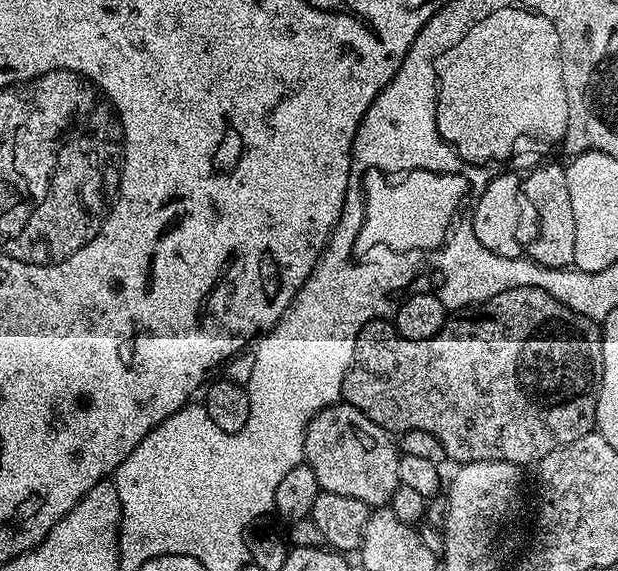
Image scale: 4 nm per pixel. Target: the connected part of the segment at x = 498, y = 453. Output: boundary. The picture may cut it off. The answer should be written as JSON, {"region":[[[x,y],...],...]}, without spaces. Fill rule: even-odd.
{"region":[[[520,287],[510,291],[502,291],[494,298],[496,314],[493,317],[464,317],[468,315],[452,315],[444,322],[442,331],[430,339],[407,341],[391,320],[381,319],[366,323],[358,335],[356,344],[352,346],[352,365],[346,371],[342,391],[343,404],[353,405],[362,415],[366,415],[378,427],[385,429],[389,435],[403,435],[410,431],[430,431],[438,443],[442,443],[445,458],[460,465],[469,465],[475,461],[509,461],[521,467],[531,466],[539,462],[550,451],[558,447],[566,447],[574,443],[574,439],[582,439],[582,435],[596,429],[596,400],[600,394],[602,379],[602,339],[601,326],[591,321],[586,315],[575,313],[569,305],[563,305],[558,299],[546,291],[536,287]]]}

